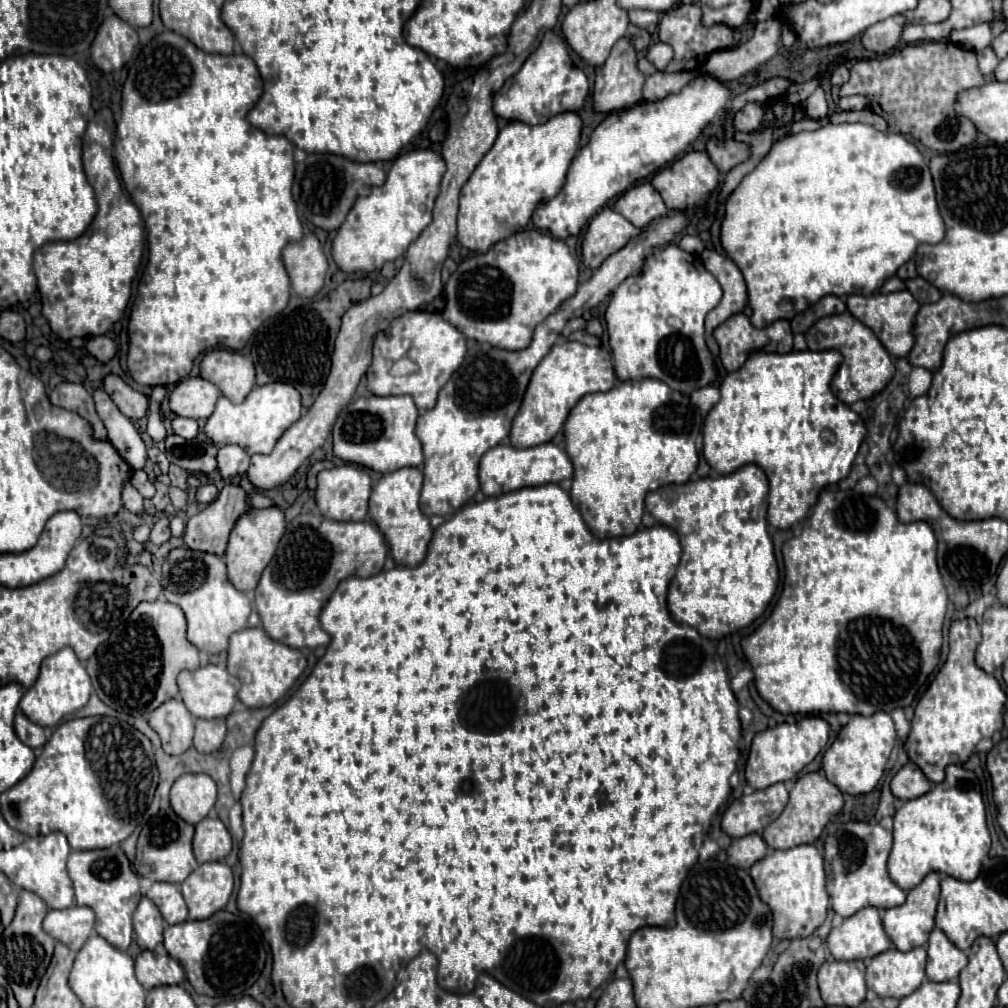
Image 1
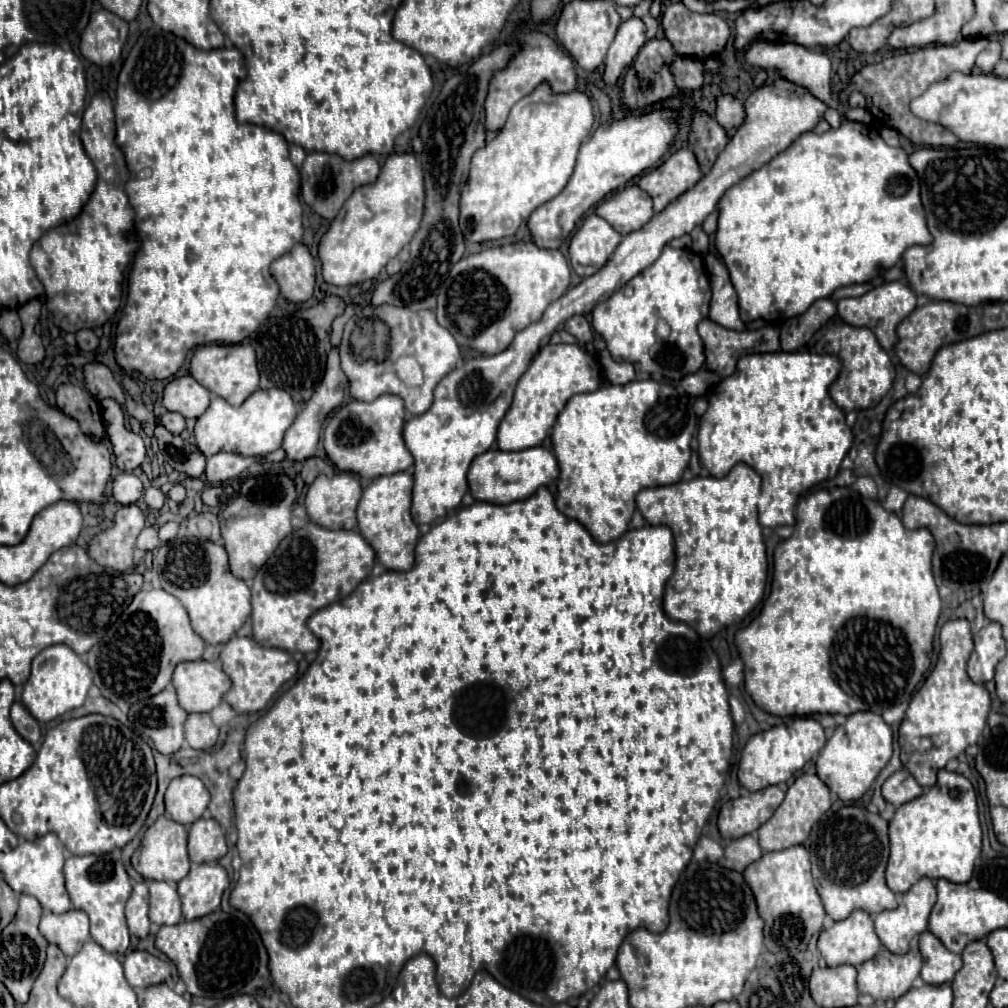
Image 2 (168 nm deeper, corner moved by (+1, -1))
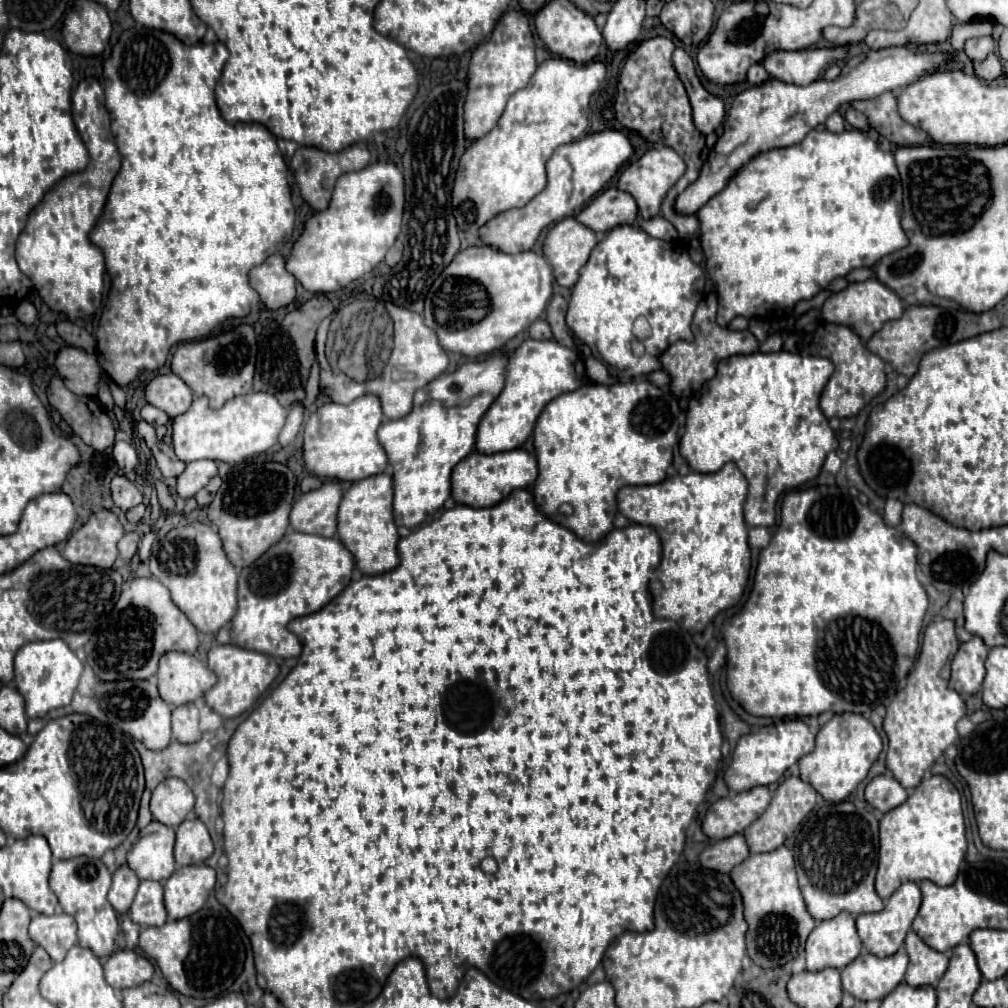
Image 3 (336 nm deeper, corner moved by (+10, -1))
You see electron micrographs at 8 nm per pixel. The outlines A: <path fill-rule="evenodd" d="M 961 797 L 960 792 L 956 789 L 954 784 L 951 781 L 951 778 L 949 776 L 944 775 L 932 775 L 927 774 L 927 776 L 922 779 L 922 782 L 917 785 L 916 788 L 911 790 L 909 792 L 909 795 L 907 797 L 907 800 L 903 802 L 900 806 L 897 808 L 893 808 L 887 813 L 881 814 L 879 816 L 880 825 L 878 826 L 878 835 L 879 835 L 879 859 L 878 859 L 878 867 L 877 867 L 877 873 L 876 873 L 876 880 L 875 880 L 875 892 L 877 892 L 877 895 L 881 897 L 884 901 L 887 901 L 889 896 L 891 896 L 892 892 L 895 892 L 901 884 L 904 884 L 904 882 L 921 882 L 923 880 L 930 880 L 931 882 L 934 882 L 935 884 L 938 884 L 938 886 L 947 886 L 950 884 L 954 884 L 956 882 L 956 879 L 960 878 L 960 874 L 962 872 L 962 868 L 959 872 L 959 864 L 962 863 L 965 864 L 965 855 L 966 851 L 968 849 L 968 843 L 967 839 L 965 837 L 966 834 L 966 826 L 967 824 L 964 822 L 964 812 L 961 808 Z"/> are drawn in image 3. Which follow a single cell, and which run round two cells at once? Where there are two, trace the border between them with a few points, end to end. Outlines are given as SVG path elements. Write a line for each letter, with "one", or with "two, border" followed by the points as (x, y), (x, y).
A: one

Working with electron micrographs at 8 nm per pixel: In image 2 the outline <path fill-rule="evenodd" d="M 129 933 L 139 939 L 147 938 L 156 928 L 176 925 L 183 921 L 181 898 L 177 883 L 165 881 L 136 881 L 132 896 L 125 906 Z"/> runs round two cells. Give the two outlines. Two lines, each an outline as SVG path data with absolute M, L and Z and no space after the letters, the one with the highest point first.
M136 881L133 883L132 896L125 906L125 916L129 933L139 939L147 938L153 933L155 926L150 917L149 910L149 885L148 882Z
M149 881L148 917L156 928L183 921L181 898L177 883Z

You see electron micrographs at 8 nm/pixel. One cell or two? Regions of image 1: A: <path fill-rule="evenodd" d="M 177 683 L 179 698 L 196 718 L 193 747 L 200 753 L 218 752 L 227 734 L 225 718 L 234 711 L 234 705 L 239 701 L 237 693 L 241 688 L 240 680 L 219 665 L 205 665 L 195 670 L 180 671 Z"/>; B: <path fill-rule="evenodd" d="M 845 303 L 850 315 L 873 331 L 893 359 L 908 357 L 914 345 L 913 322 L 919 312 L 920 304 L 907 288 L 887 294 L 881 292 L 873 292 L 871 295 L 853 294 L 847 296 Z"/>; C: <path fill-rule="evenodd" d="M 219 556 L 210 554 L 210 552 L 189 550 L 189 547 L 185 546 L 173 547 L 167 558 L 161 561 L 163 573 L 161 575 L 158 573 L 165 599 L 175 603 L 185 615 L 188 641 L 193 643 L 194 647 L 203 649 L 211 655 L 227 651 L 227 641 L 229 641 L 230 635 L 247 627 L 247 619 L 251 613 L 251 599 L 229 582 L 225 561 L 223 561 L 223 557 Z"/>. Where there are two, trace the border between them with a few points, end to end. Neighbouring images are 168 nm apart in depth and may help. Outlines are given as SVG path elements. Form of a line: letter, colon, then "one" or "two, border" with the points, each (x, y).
A: two, border (196, 718), (210, 718), (224, 718)
B: one
C: one

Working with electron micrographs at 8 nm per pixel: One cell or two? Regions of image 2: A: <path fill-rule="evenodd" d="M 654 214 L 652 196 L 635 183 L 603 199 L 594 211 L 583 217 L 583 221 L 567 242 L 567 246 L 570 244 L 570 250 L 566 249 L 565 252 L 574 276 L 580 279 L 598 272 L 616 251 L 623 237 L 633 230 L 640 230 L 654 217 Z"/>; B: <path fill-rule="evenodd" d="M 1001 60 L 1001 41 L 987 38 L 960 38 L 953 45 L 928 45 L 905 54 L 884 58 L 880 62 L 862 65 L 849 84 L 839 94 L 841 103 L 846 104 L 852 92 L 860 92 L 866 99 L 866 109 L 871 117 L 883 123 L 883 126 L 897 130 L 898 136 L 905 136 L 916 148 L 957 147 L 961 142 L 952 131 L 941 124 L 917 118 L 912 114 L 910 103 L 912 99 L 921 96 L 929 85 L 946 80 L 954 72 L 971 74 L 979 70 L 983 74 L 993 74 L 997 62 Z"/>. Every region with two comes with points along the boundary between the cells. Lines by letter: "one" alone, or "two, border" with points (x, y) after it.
A: two, border (593, 212), (603, 217), (623, 236)
B: two, border (990, 40), (976, 57), (974, 62), (976, 69)

